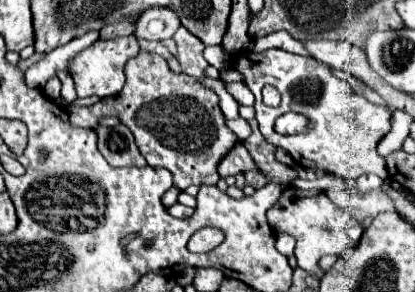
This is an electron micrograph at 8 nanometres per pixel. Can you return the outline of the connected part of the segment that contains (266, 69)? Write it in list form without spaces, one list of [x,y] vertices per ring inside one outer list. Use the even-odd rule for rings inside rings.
[[[273,48],[261,54],[241,52],[239,56],[235,56],[231,66],[245,76],[249,90],[255,94],[255,118],[259,122],[263,138],[273,146],[285,148],[297,164],[305,168],[335,172],[351,180],[369,172],[381,176],[383,180],[389,176],[385,158],[377,154],[379,140],[391,130],[393,112],[387,106],[371,104],[363,96],[353,94],[347,88],[347,82],[331,74],[329,66],[313,58],[303,58],[285,50]],[[265,84],[271,84],[281,92],[279,108],[269,108],[261,102],[261,90]],[[285,112],[299,112],[307,116],[311,128],[303,134],[279,136],[273,130],[273,124],[275,118],[279,118]]]

